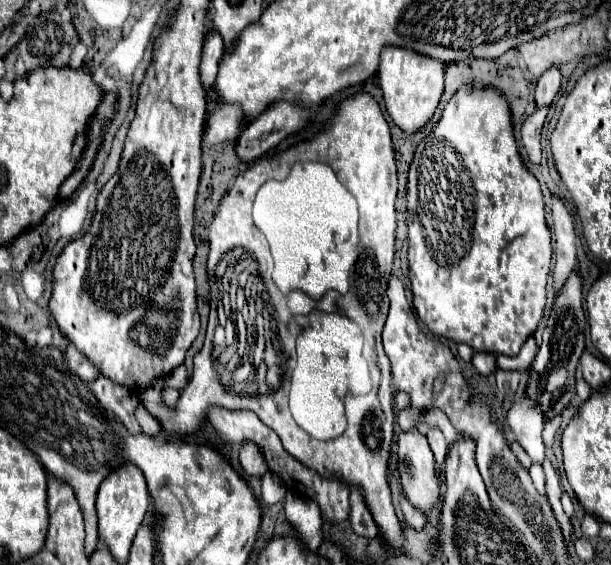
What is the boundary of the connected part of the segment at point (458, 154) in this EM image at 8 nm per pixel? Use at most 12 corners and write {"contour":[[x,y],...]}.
{"contour":[[495,88],[455,92],[407,178],[419,320],[515,356],[551,236]]}

